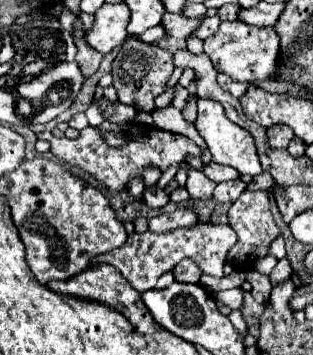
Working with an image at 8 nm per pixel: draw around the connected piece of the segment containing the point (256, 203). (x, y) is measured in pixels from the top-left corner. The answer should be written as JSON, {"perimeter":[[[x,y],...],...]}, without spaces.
{"perimeter":[[[246,189],[238,197],[238,201],[232,203],[232,207],[228,211],[228,219],[230,219],[230,227],[238,233],[238,243],[228,253],[228,263],[236,265],[236,267],[242,267],[242,269],[248,269],[252,265],[252,261],[248,259],[250,255],[256,257],[256,259],[262,257],[262,255],[268,255],[270,241],[280,235],[280,231],[278,231],[278,227],[272,219],[272,213],[270,213],[270,195],[268,195],[268,191],[250,191],[250,189]]]}

